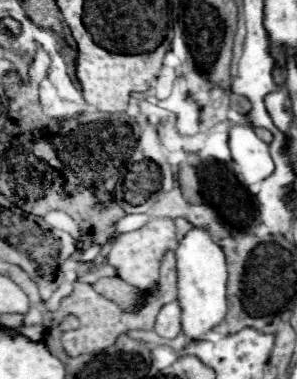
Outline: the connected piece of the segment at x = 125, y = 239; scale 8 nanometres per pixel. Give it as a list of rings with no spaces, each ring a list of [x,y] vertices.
[[[169,217],[151,219],[143,229],[123,233],[119,237],[117,245],[109,253],[109,265],[113,265],[119,271],[119,277],[125,283],[149,291],[159,285],[159,265],[161,265],[163,255],[167,251],[175,251],[177,245],[179,245],[179,239],[177,239],[177,229],[175,229],[173,219]]]

